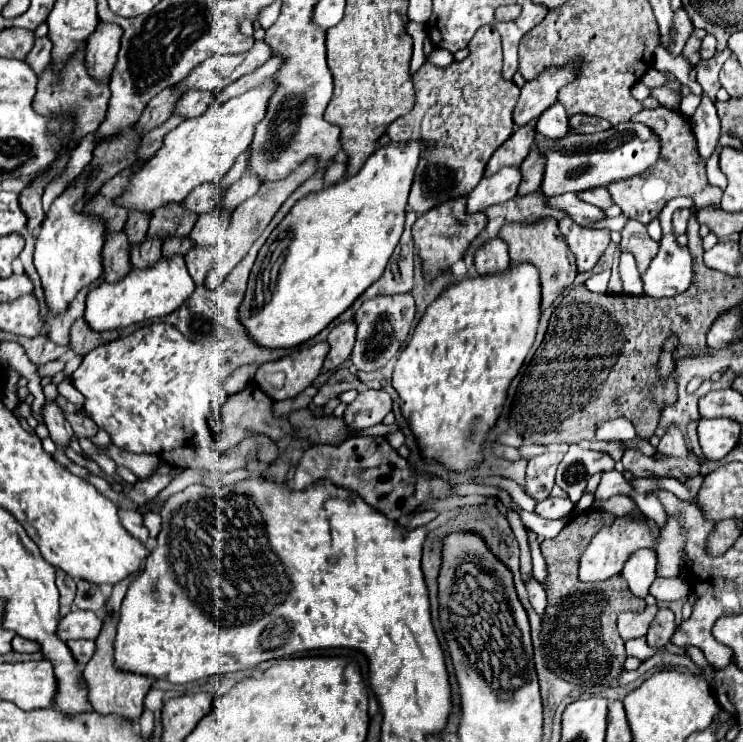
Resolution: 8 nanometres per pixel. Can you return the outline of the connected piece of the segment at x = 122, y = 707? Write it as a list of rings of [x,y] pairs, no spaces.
[[[100,611],[100,617],[104,619],[104,627],[102,627],[100,637],[96,639],[96,653],[84,667],[84,679],[86,679],[88,691],[90,691],[90,705],[100,715],[114,713],[114,715],[134,723],[140,719],[140,715],[144,711],[144,697],[150,691],[152,681],[144,679],[144,675],[124,675],[122,671],[116,671],[116,667],[112,667],[112,639],[116,635],[118,617],[110,615],[108,611]]]

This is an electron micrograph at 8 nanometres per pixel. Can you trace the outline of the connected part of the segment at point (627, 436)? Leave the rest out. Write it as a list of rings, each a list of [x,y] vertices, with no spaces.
[[[612,419],[596,425],[596,439],[630,441],[630,439],[636,439],[636,431],[628,419]]]

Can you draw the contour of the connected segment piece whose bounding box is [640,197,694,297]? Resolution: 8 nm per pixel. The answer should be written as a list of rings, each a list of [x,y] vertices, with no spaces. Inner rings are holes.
[[[676,197],[672,199],[660,213],[660,225],[662,225],[662,231],[664,231],[664,237],[660,241],[660,251],[658,255],[654,257],[654,261],[650,263],[650,267],[640,273],[640,279],[642,279],[642,285],[644,285],[644,293],[650,295],[650,297],[668,297],[668,295],[678,295],[682,293],[684,289],[688,289],[688,285],[692,283],[692,257],[688,253],[686,247],[680,247],[676,243],[676,235],[674,235],[674,229],[672,229],[672,213],[679,208],[693,208],[694,199],[692,197]]]

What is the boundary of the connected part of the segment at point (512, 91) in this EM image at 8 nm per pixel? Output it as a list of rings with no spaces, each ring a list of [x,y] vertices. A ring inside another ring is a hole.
[[[484,25],[472,37],[470,55],[464,61],[454,61],[448,67],[434,67],[434,65],[424,63],[422,69],[414,73],[416,105],[406,117],[396,119],[388,127],[388,135],[396,143],[424,141],[426,145],[426,149],[420,153],[420,161],[414,173],[414,183],[412,183],[410,197],[408,197],[408,205],[418,215],[438,207],[440,203],[468,195],[480,183],[486,163],[492,157],[492,153],[514,133],[512,111],[516,107],[520,89],[512,81],[500,79],[500,67],[502,67],[500,33],[492,25]]]

